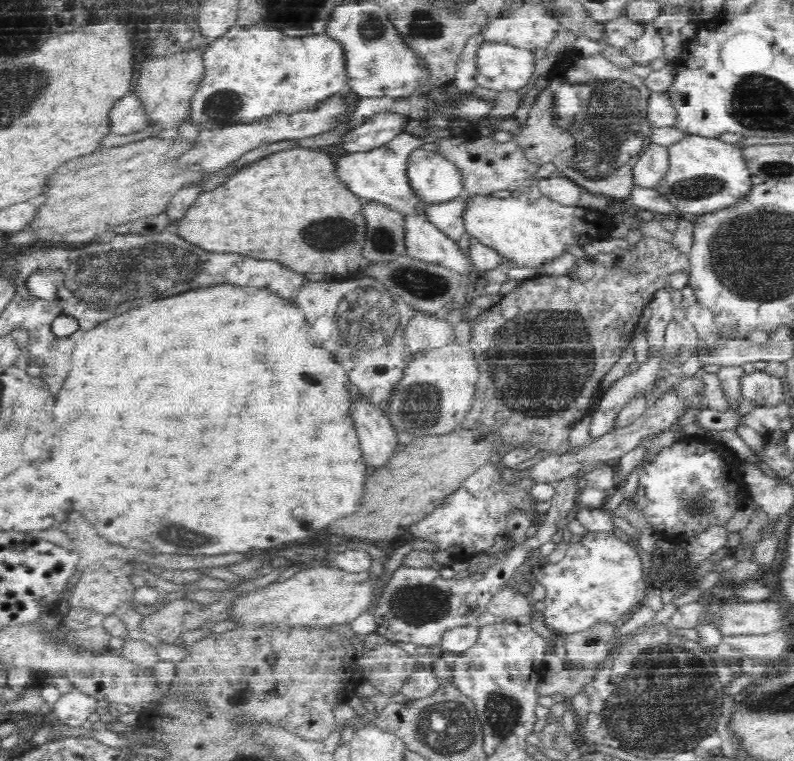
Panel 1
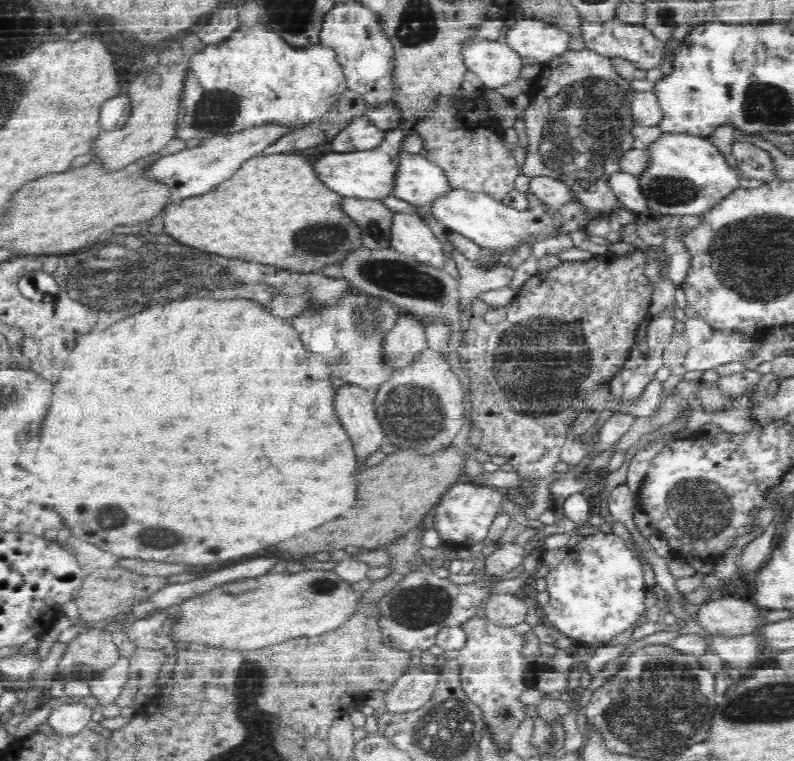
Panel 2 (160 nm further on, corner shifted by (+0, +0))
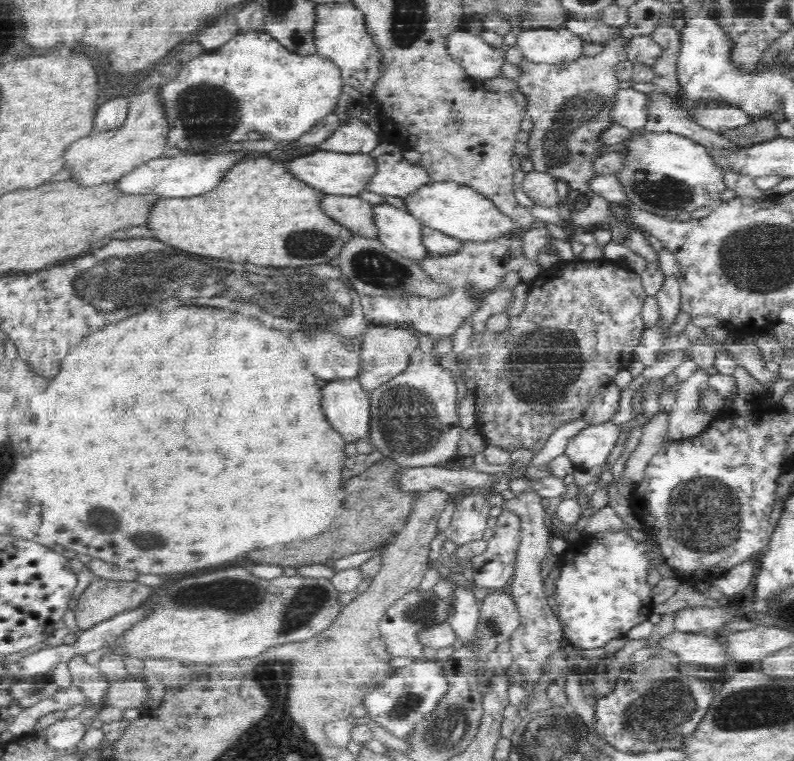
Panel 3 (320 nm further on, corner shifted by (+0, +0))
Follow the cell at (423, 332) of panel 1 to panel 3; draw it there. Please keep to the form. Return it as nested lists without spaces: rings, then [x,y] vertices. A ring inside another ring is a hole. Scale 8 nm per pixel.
[[[382,324],[368,327],[363,340],[361,358],[364,361],[364,372],[359,382],[370,392],[378,388],[379,384],[387,382],[401,374],[410,365],[410,357],[421,345],[420,332],[411,326]]]

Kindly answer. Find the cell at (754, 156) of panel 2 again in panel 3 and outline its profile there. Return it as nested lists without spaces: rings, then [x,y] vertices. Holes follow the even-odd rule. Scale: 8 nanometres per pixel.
[[[652,92],[648,122],[644,125],[644,133],[675,132],[682,136],[688,136],[698,144],[703,144],[712,150],[726,150],[737,153],[745,147],[739,146],[726,138],[722,133],[717,133],[704,128],[684,111],[678,111],[668,97],[661,93]]]

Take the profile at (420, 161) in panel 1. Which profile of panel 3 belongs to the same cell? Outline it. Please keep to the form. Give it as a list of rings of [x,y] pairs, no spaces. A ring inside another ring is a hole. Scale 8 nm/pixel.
[[[380,143],[371,153],[380,167],[369,188],[376,194],[399,196],[406,200],[433,183],[430,170],[424,164],[410,162],[397,144]]]

